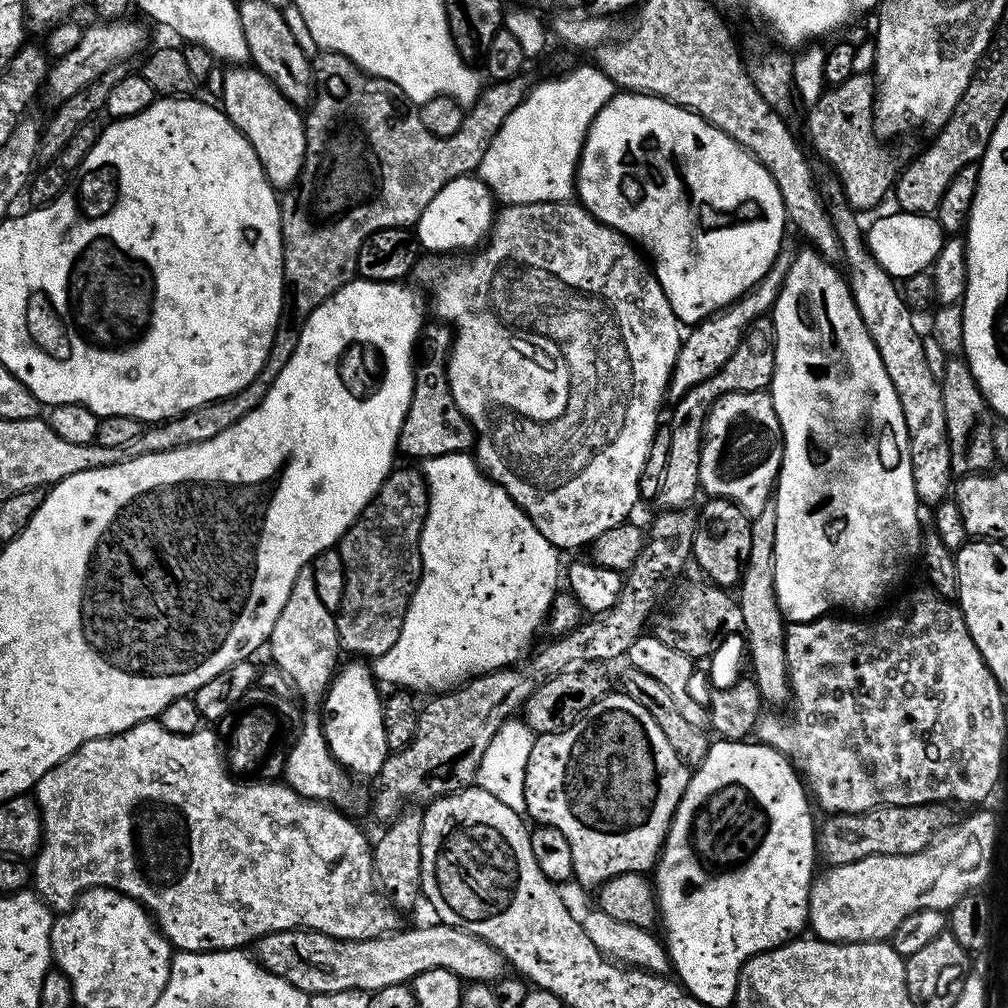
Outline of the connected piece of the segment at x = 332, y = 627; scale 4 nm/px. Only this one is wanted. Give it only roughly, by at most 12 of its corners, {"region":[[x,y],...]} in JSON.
{"region":[[302,569],[274,622],[271,663],[319,701],[342,649]]}

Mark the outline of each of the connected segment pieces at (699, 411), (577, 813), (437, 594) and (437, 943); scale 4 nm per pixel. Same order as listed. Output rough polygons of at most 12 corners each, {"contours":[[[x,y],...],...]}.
{"contours":[[[711,376],[675,401],[670,459],[655,503],[689,507],[701,491],[700,448],[712,404],[729,391]],[[612,690],[526,762],[596,890],[660,859],[688,765]],[[468,452],[423,461],[420,581],[381,685],[523,661],[561,553]],[[431,922],[375,940],[304,928],[255,941],[309,994],[374,993],[426,970],[495,982],[504,955]]]}

